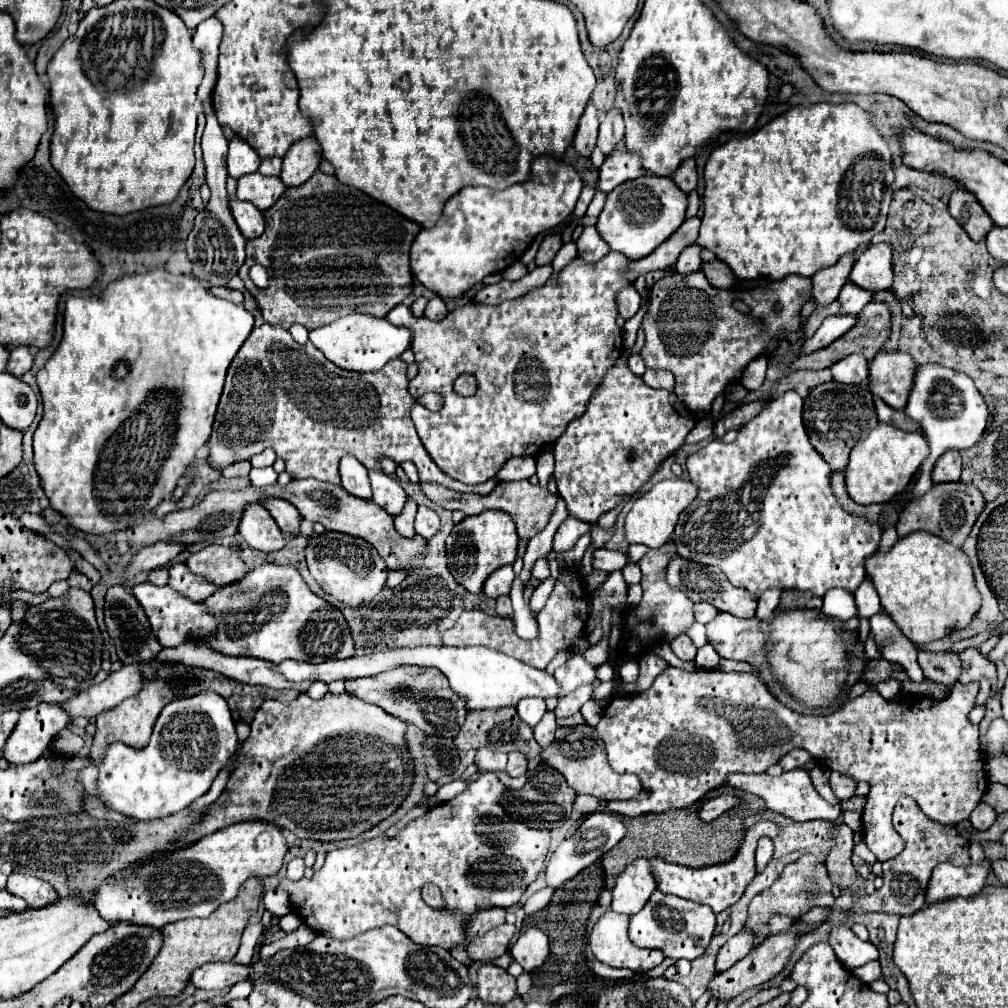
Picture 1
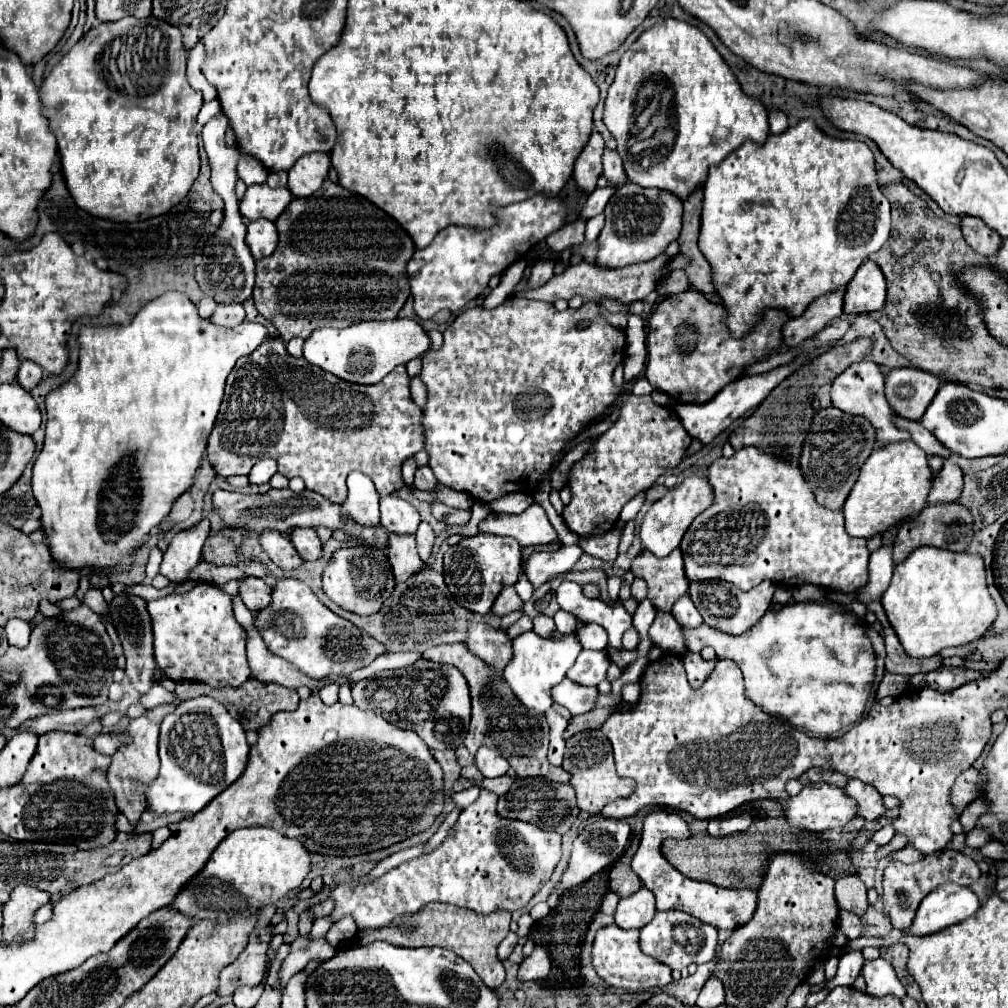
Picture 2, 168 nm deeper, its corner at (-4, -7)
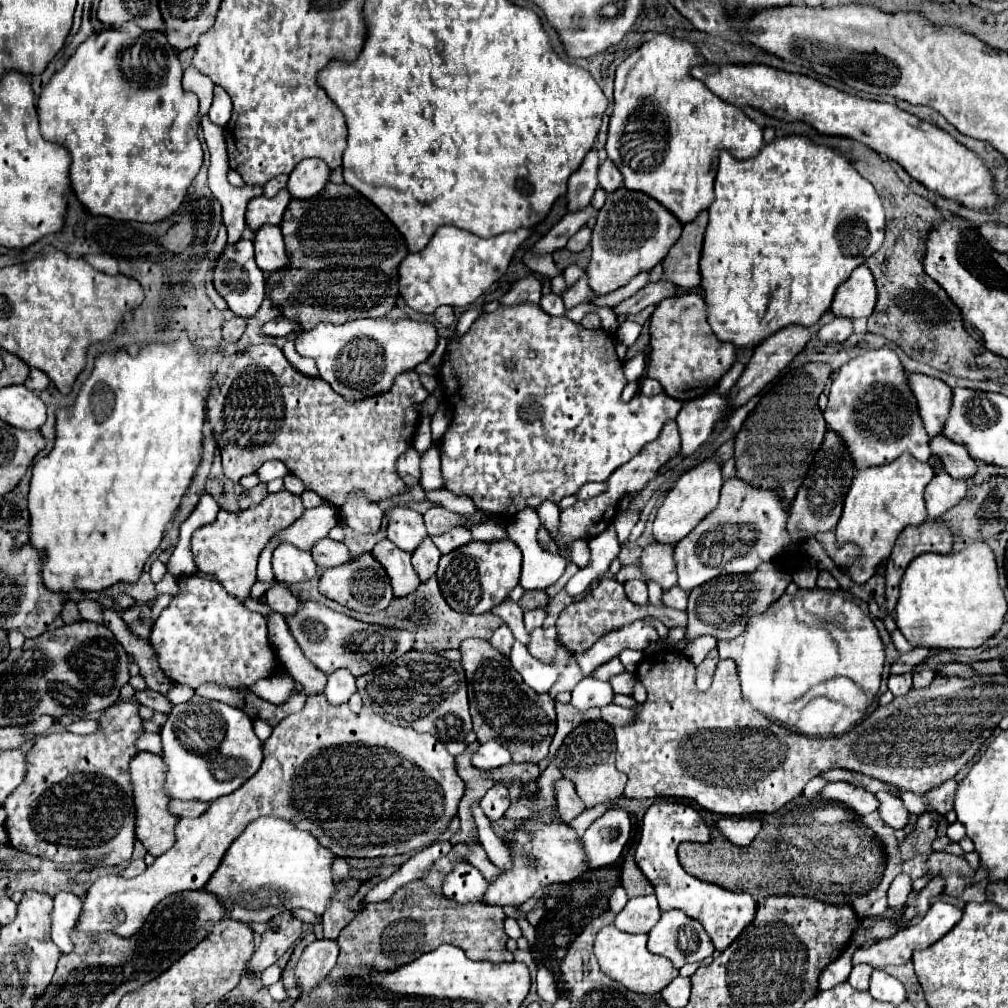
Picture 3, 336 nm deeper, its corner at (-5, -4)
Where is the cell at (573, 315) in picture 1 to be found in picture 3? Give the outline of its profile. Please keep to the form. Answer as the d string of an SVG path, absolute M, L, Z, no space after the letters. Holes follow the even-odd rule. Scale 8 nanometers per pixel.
M514 305L514 307L498 307L494 313L488 313L488 315L480 315L470 331L462 337L462 339L456 339L454 343L448 345L448 353L444 357L444 365L440 367L440 377L442 381L452 381L452 367L454 367L454 375L456 375L456 381L458 381L458 391L452 395L452 403L454 403L454 419L448 427L448 431L444 433L444 439L442 439L442 447L440 447L440 455L442 455L442 477L444 477L444 487L454 493L454 495L464 495L464 497L470 497L476 505L476 509L480 511L486 511L502 521L510 521L514 519L514 515L520 511L520 509L538 509L544 501L552 501L552 503L560 503L562 497L568 497L568 495L574 495L580 491L582 485L586 483L592 483L592 481L606 481L610 473L614 473L620 465L628 463L646 443L658 439L658 435L662 433L662 427L666 421L670 419L676 419L682 403L676 401L676 399L670 399L666 393L660 393L660 395L640 395L636 393L632 401L624 403L622 401L622 389L626 385L626 377L622 373L622 363L620 359L616 357L616 351L614 351L614 341L610 339L610 335L604 331L604 329L596 329L596 331L588 331L584 329L580 323L576 325L574 321L566 319L566 317L552 317L548 313L544 313L538 305ZM530 351L536 351L536 357L530 359L528 353ZM460 355L476 355L476 359L470 359L470 361L462 361L460 365ZM512 359L516 363L516 369L514 371L508 371L504 367L504 363ZM504 513L504 515L502 515Z

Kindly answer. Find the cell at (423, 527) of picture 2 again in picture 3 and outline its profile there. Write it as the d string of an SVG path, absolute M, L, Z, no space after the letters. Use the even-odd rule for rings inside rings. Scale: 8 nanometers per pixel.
M426 537L424 543L412 553L412 567L422 583L426 583L426 579L430 579L430 575L436 573L438 561L440 561L440 551L430 537Z

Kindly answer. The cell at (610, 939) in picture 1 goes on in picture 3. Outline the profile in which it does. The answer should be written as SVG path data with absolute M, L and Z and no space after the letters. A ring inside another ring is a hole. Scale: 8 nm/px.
M608 925L598 933L594 943L594 953L598 957L602 971L608 977L616 979L618 983L624 983L624 987L634 993L654 995L654 993L660 993L678 977L678 969L666 957L650 953L646 949L646 941L648 941L648 935L632 935L632 933L618 931L614 925Z

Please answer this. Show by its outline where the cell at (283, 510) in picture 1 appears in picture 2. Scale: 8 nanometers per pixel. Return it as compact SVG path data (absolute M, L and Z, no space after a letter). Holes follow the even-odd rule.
M293 528L291 542L303 560L317 560L321 556L321 540L313 528Z

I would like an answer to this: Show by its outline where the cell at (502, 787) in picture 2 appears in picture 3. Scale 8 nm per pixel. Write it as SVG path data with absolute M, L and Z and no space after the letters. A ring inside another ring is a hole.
M496 783L480 801L480 807L484 811L484 815L490 821L498 821L500 817L504 817L506 809L510 807L510 797L508 797L508 789L502 783Z

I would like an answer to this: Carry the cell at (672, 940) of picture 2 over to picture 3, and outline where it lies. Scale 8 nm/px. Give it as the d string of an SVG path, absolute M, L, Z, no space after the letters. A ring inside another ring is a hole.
M666 911L648 933L648 949L674 963L676 969L686 963L700 963L712 957L714 945L704 927L682 911Z

